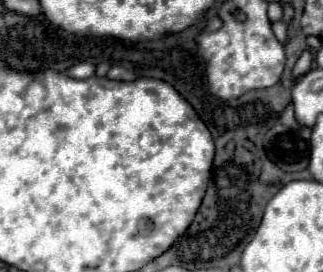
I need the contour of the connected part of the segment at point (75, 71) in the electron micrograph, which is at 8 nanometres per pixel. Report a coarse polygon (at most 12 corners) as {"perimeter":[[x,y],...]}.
{"perimeter":[[78,63],[68,69],[70,77],[86,79],[94,75],[92,63]]}

